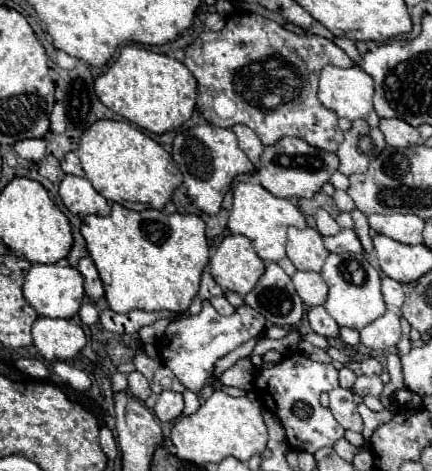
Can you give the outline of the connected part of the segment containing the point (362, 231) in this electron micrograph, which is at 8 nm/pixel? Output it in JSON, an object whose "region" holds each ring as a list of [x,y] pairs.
{"region":[[[353,209],[351,211],[351,217],[353,217],[353,221],[355,221],[355,233],[357,233],[357,237],[359,237],[359,241],[361,241],[361,245],[363,245],[363,251],[365,251],[365,255],[367,257],[371,257],[371,253],[373,253],[373,243],[371,243],[371,235],[369,235],[369,223],[367,223],[367,217],[359,211],[359,209]]]}

